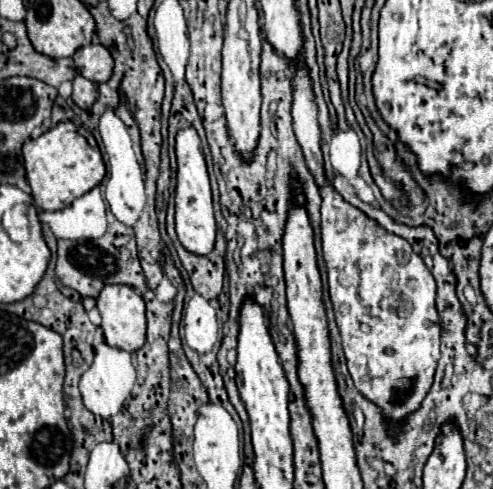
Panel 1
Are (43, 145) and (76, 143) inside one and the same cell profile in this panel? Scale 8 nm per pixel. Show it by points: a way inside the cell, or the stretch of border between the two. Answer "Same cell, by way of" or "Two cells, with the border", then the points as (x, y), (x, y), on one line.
Same cell, by way of (60, 151)

